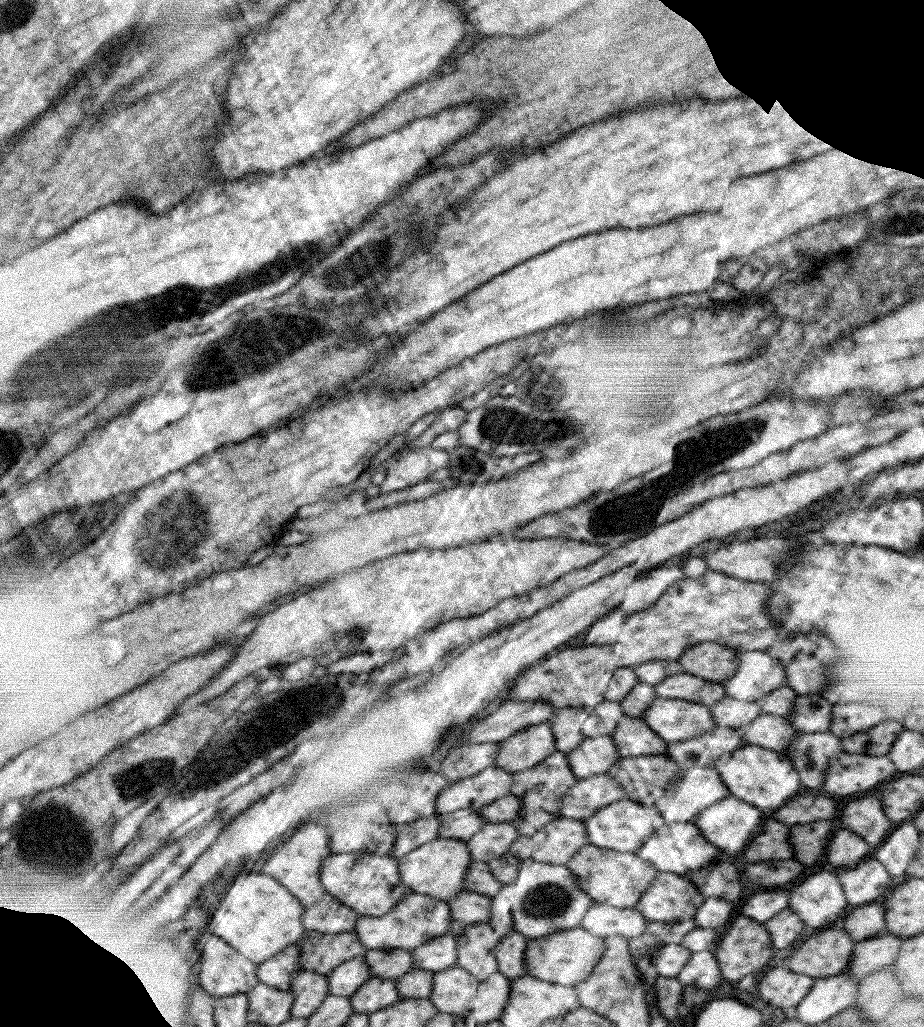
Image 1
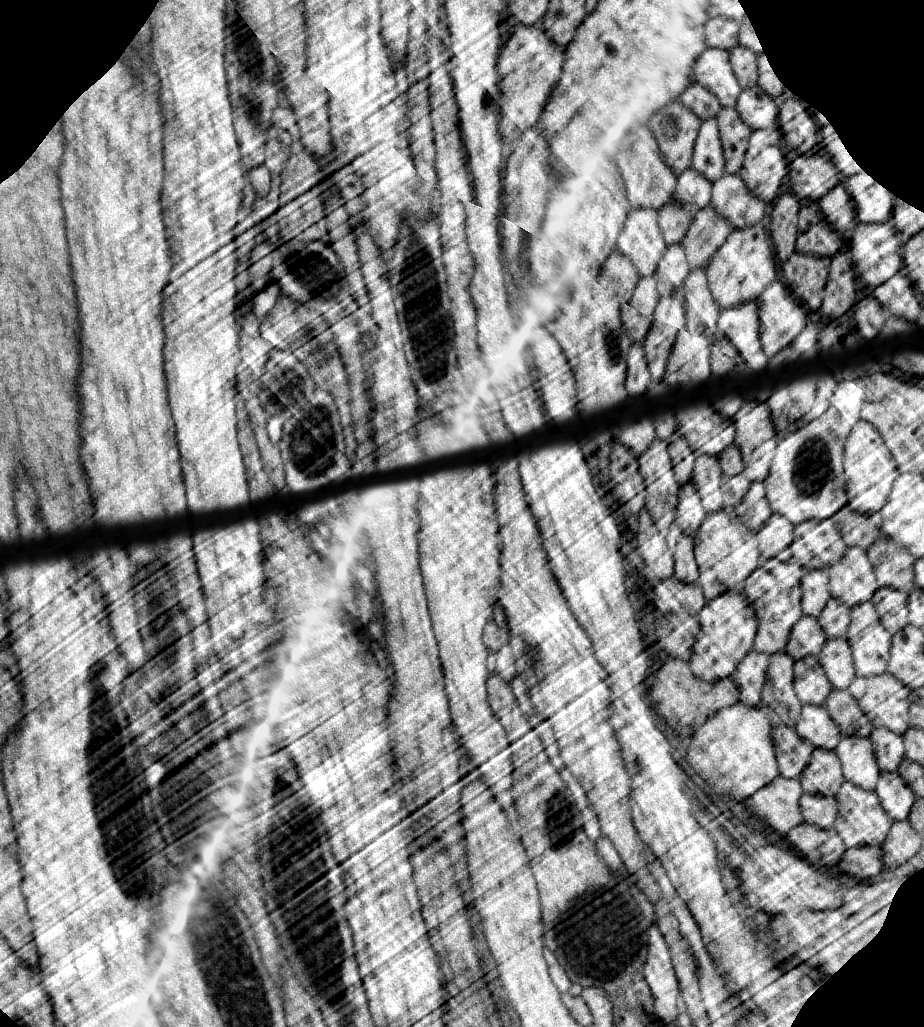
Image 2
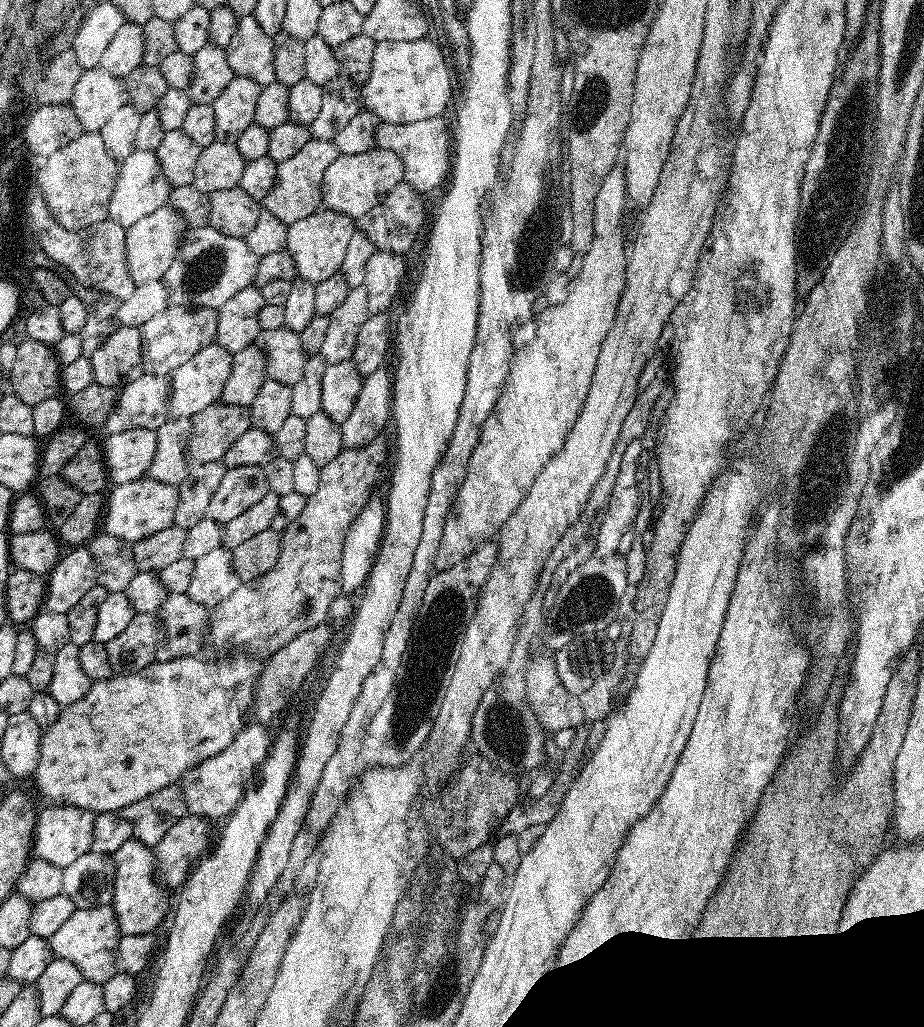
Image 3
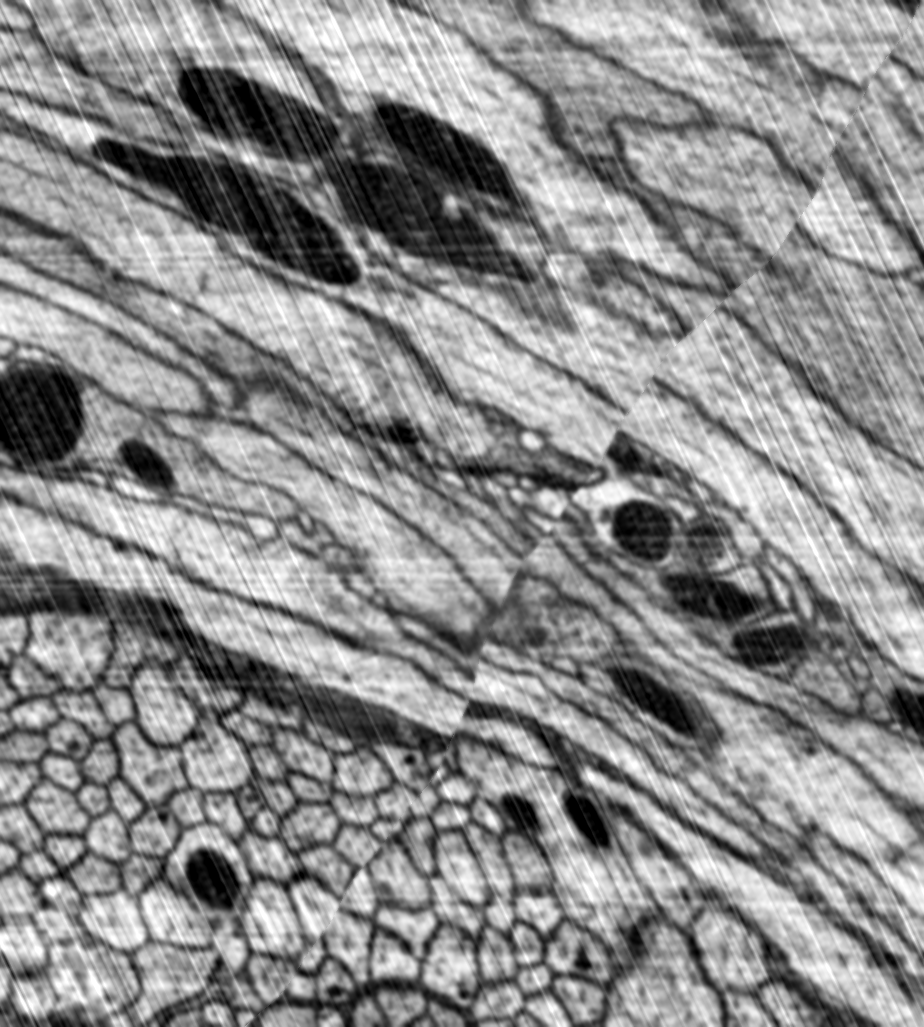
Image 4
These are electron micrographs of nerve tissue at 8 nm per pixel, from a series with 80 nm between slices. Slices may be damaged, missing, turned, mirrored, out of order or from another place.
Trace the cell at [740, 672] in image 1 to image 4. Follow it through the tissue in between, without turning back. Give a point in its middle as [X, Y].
[540, 910]

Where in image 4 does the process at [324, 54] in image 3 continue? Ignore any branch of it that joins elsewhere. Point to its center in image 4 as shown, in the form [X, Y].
[34, 714]

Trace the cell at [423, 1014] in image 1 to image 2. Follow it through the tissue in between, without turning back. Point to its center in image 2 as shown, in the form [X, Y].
[868, 639]

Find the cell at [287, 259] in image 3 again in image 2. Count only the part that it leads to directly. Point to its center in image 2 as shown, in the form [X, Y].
[753, 510]

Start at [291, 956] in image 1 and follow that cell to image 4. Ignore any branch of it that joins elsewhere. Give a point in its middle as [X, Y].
[29, 682]

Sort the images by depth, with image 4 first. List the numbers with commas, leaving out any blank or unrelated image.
4, 2, 3, 1

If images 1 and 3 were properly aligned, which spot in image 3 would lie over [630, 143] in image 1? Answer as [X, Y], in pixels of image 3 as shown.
[700, 888]

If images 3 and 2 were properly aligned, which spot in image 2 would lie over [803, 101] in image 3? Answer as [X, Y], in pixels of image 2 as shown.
[374, 940]

